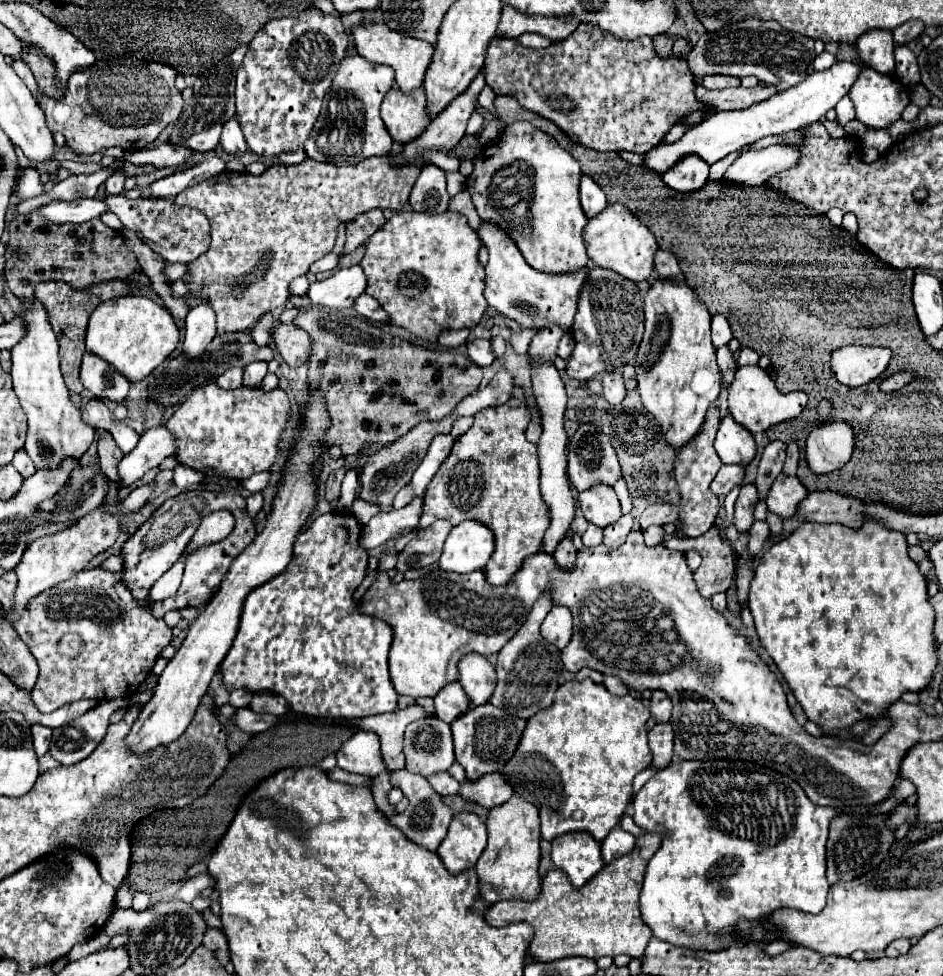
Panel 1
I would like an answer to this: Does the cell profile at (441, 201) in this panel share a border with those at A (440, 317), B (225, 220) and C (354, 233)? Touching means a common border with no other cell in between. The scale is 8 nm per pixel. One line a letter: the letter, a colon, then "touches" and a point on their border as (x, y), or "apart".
A: touches (428, 212)
B: touches (414, 182)
C: apart

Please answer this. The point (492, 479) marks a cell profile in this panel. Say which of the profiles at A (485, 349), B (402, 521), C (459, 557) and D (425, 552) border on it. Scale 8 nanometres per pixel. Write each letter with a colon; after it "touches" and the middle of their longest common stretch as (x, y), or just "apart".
A: apart
B: touches (421, 512)
C: touches (487, 528)
D: touches (437, 520)

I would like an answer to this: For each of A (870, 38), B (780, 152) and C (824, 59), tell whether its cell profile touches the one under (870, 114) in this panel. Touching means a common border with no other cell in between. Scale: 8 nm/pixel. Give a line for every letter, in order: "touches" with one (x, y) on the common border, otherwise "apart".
A: touches (879, 72)
B: apart
C: apart

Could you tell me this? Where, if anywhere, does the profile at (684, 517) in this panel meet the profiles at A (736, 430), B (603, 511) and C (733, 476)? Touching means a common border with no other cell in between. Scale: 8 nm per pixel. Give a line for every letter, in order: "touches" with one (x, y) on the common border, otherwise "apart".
A: touches (713, 443)
B: apart
C: touches (711, 483)

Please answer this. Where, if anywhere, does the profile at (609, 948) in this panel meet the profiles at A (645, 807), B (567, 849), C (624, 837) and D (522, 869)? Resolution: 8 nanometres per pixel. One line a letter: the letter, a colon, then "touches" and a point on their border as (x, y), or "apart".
A: touches (644, 878)
B: touches (572, 882)
C: touches (624, 854)
D: touches (522, 898)

